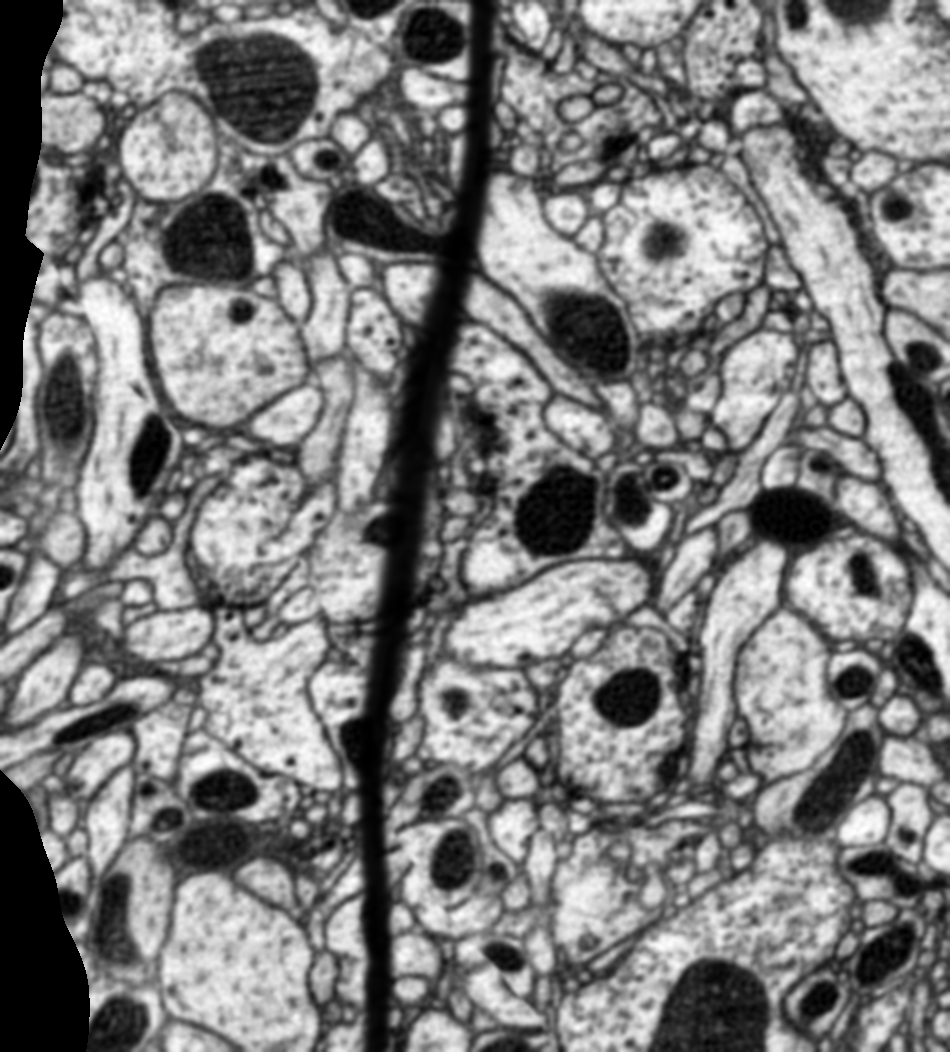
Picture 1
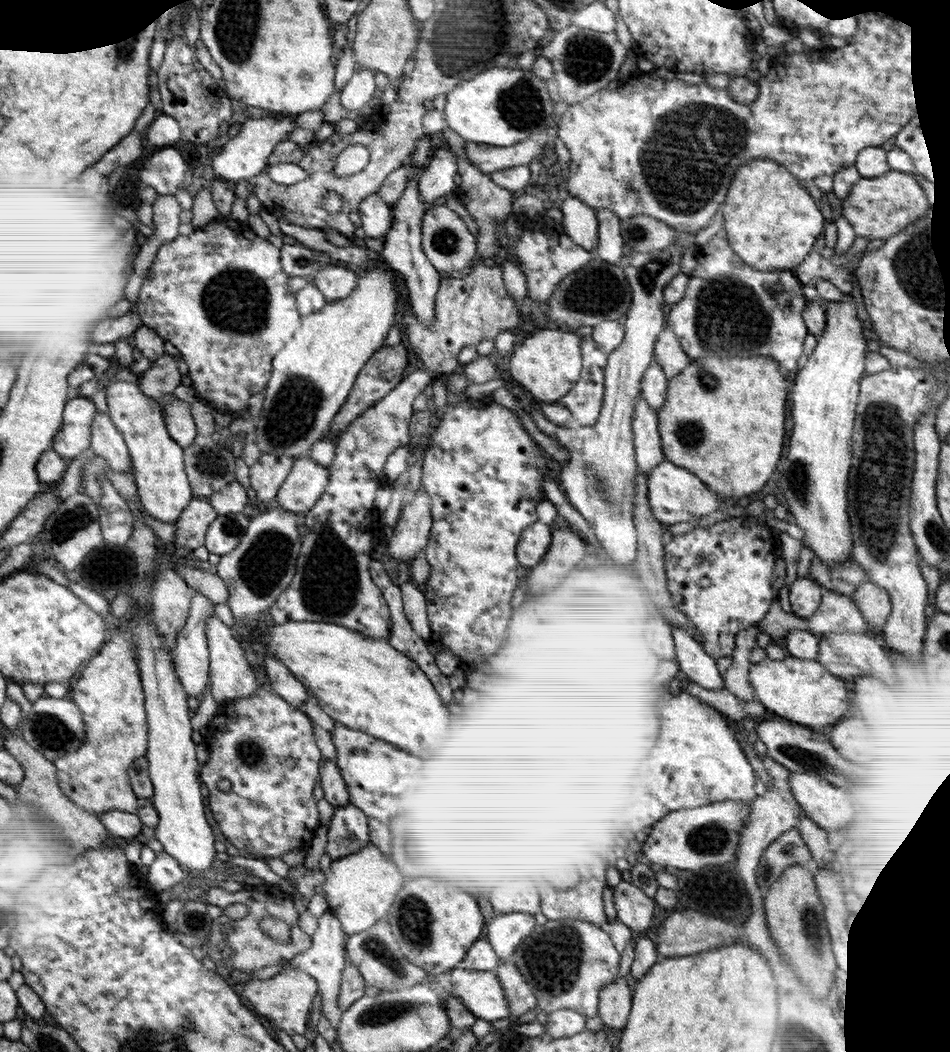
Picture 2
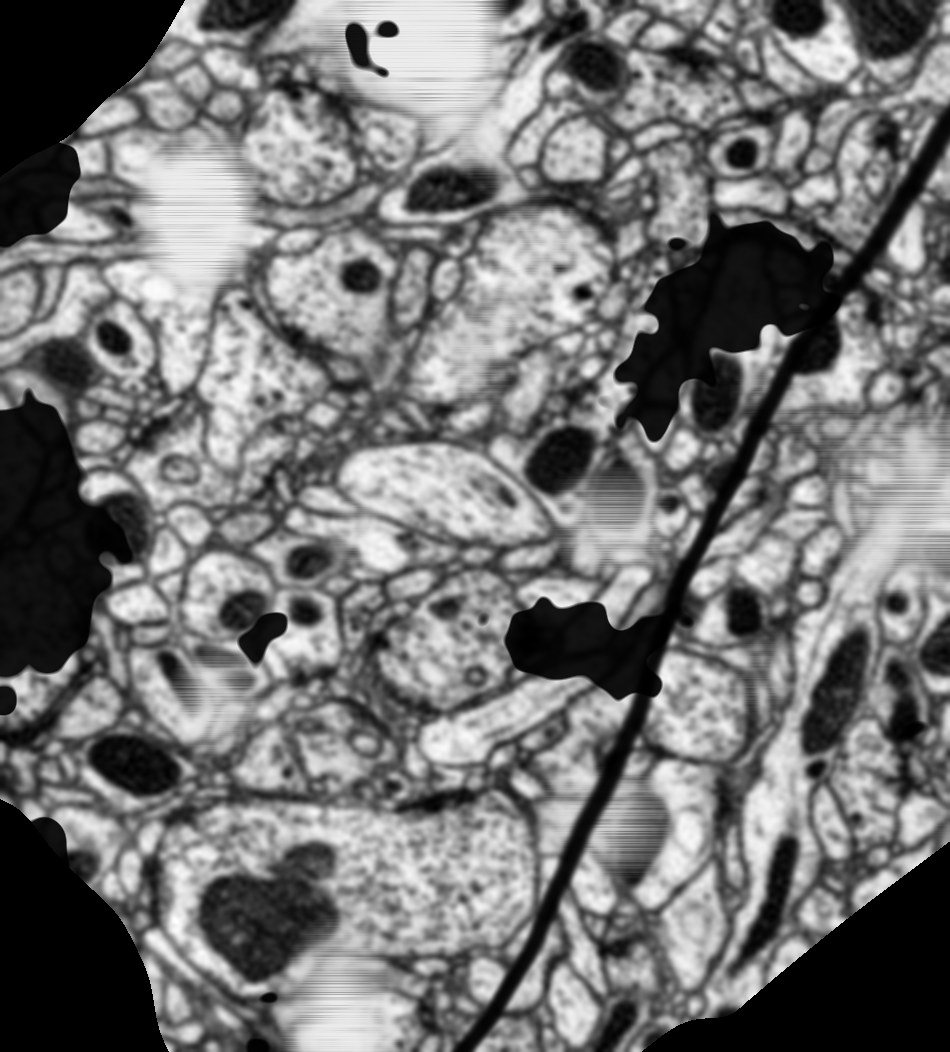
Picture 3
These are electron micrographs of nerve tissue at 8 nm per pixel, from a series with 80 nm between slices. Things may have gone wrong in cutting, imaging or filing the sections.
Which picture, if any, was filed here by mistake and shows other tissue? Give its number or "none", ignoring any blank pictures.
none

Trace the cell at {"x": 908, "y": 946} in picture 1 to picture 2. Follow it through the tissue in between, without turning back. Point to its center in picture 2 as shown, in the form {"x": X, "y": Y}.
{"x": 0, "y": 1001}

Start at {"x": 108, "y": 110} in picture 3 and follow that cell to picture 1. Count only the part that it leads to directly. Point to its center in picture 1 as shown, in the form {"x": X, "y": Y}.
{"x": 48, "y": 684}

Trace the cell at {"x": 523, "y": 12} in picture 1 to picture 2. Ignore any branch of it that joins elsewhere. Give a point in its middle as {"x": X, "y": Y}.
{"x": 360, "y": 88}

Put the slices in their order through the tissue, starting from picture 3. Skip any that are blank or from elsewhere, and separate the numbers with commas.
3, 2, 1

